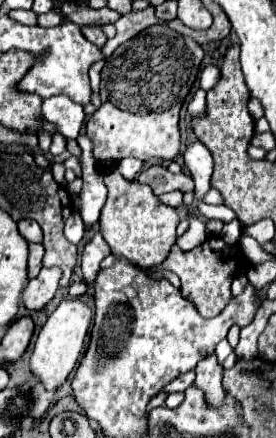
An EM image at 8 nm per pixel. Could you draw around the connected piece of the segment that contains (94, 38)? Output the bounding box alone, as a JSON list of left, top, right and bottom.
[81,26,107,48]

